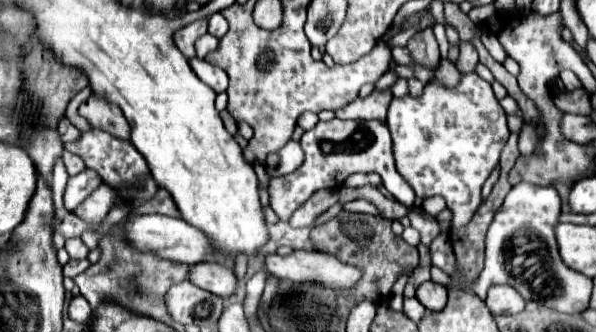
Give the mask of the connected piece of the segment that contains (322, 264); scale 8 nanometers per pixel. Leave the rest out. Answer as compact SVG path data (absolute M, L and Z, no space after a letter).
M302 249L288 255L266 255L264 269L280 279L290 279L294 283L318 283L332 289L350 289L356 279L360 279L360 271L356 267L342 263L332 255Z

